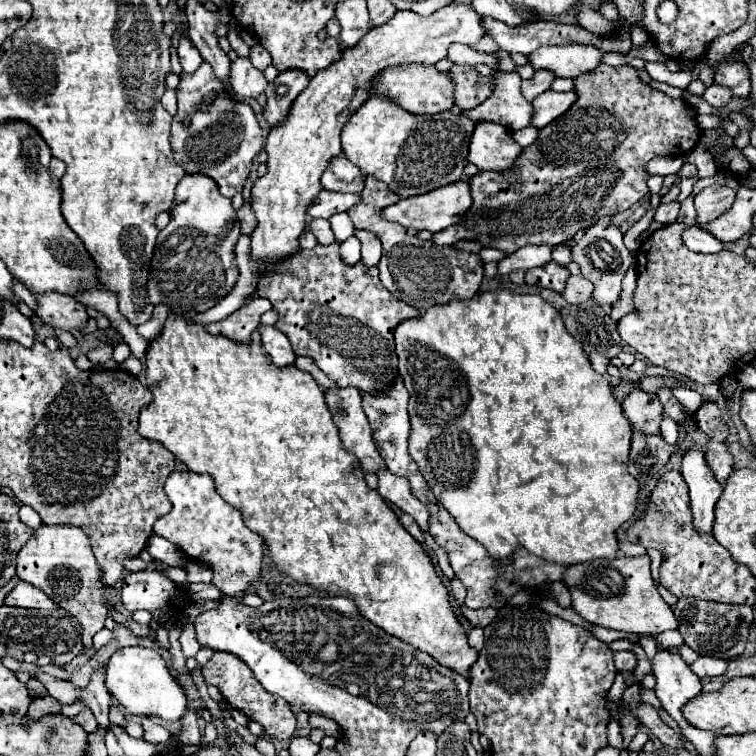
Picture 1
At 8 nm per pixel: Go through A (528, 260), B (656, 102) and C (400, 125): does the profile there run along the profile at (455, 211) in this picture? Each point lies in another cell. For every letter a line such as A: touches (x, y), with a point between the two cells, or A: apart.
A: apart
B: touches (465, 211)
C: touches (433, 189)

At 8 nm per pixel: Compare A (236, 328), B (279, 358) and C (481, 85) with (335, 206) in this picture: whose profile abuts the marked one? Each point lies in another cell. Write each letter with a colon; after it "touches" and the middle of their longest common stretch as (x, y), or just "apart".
A: apart
B: apart
C: apart

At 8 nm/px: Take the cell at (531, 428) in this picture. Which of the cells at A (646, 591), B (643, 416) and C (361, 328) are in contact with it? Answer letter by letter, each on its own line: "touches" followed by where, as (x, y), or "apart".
A: touches (595, 558)
B: touches (626, 416)
C: touches (394, 341)

